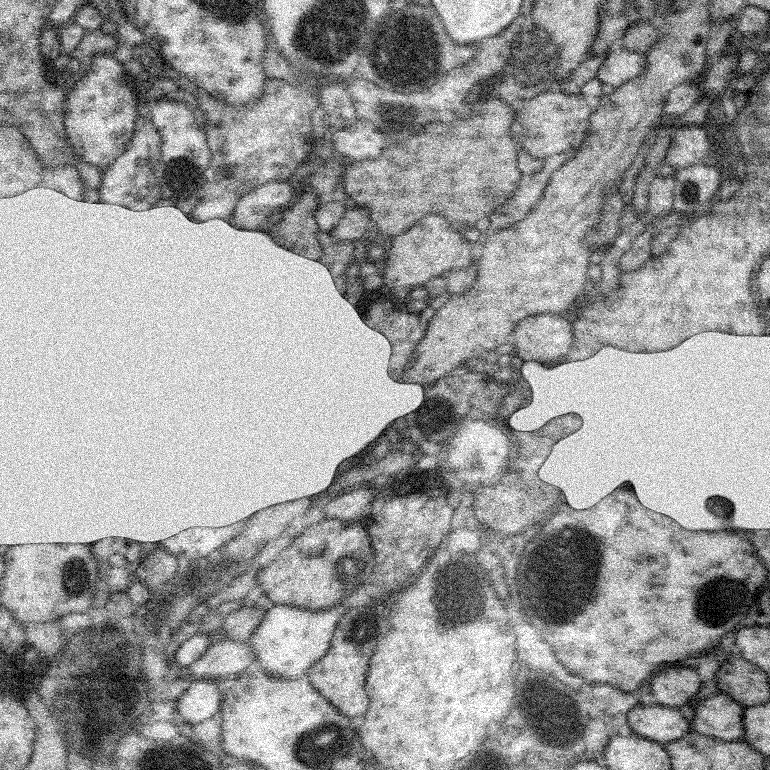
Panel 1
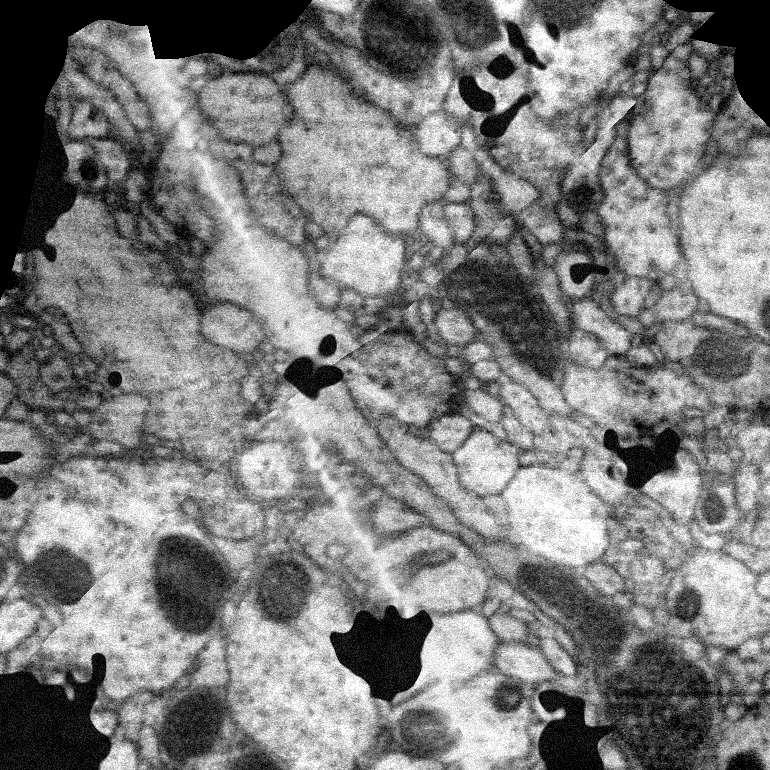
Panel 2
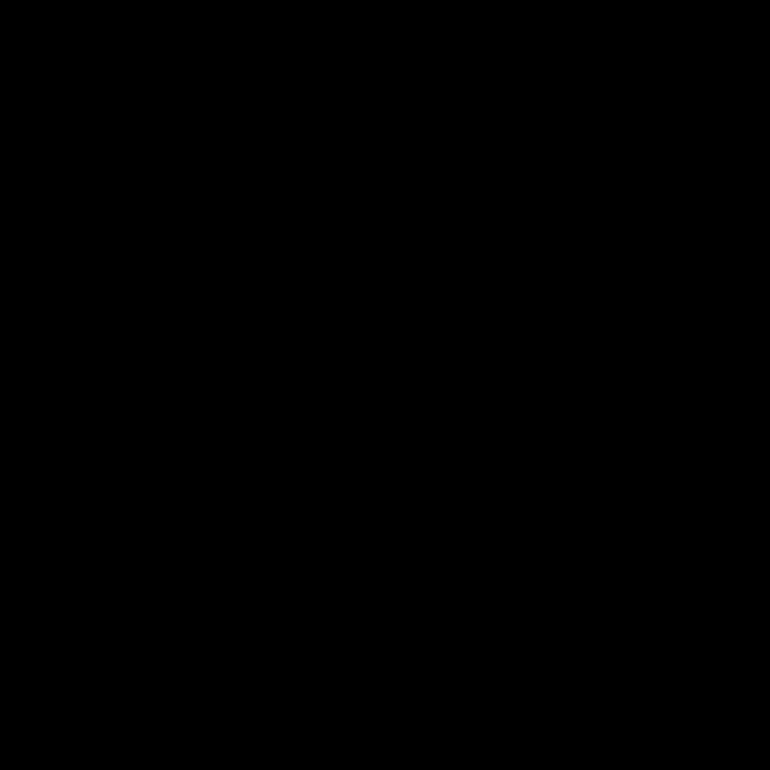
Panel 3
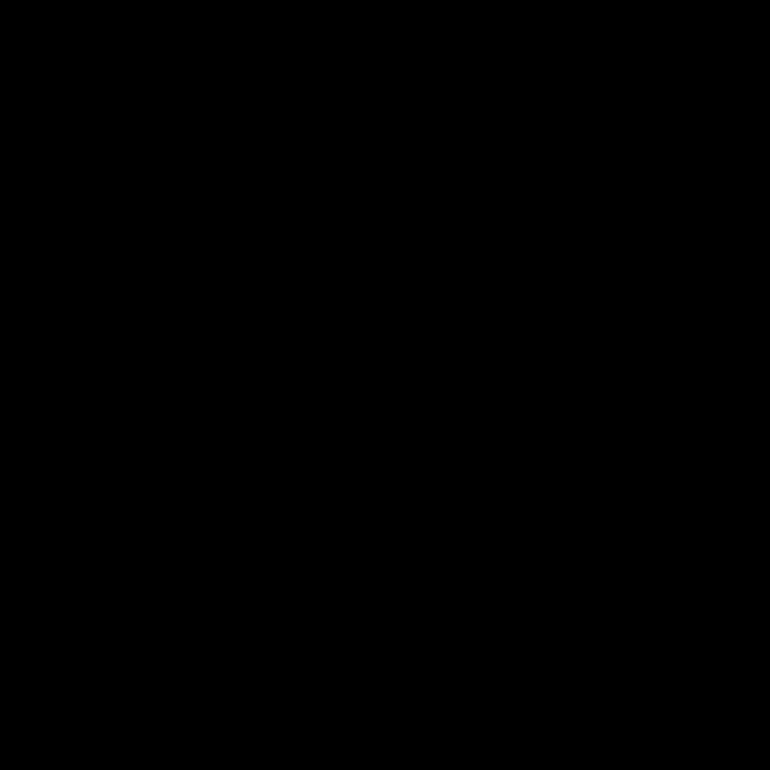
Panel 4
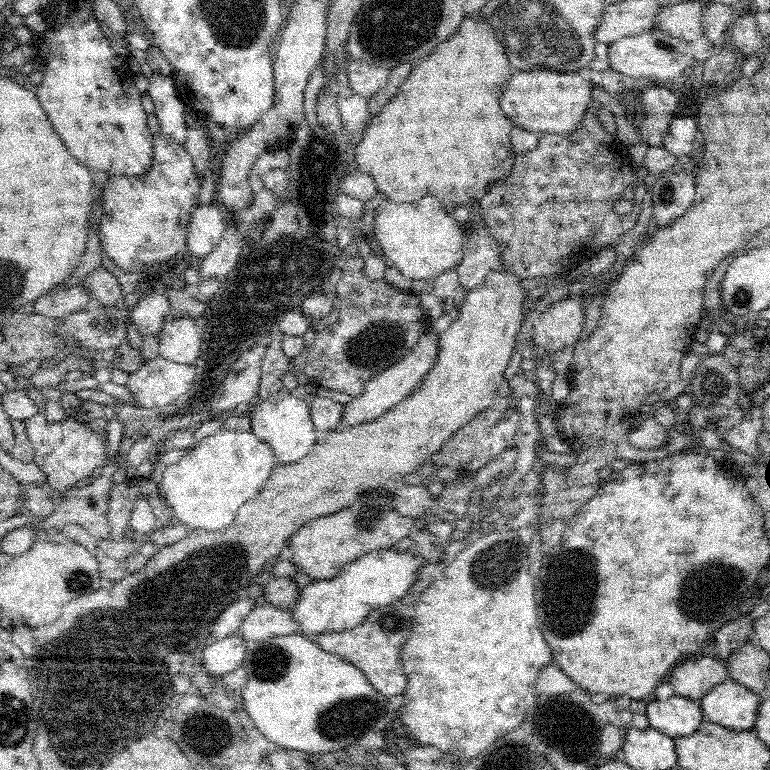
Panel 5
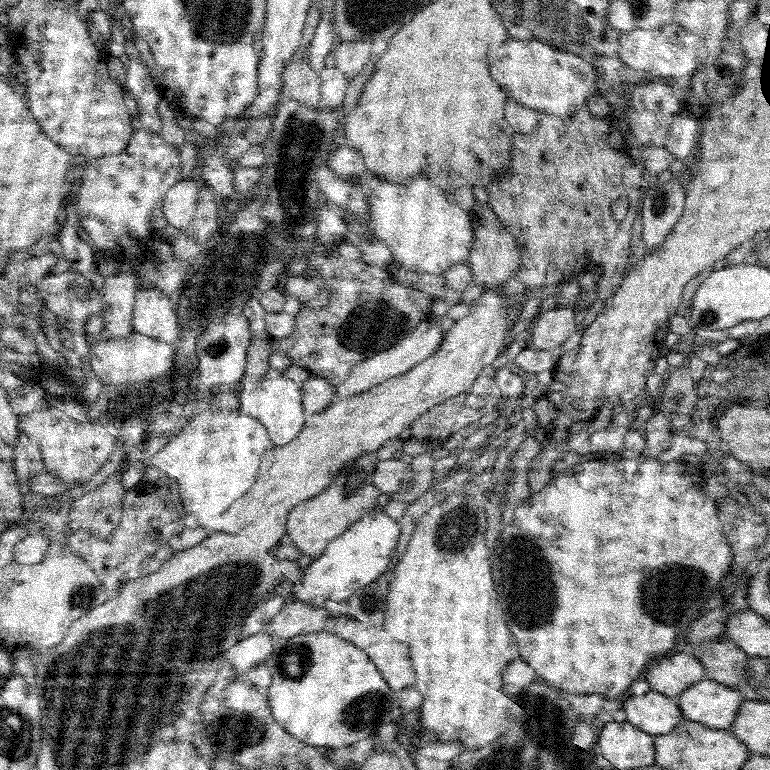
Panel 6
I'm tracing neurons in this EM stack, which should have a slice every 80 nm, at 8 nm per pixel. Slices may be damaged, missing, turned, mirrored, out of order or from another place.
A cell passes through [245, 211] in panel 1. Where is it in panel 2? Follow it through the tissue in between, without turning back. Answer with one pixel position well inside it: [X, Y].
[516, 194]

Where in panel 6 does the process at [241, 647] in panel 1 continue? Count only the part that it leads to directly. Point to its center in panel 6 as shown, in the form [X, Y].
[297, 619]

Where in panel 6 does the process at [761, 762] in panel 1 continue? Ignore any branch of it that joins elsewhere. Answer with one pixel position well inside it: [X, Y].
[693, 751]

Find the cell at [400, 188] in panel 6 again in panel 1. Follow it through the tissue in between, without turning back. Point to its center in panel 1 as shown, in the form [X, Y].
[429, 251]

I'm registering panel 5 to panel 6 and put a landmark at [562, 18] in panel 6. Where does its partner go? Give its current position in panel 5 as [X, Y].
[567, 40]

